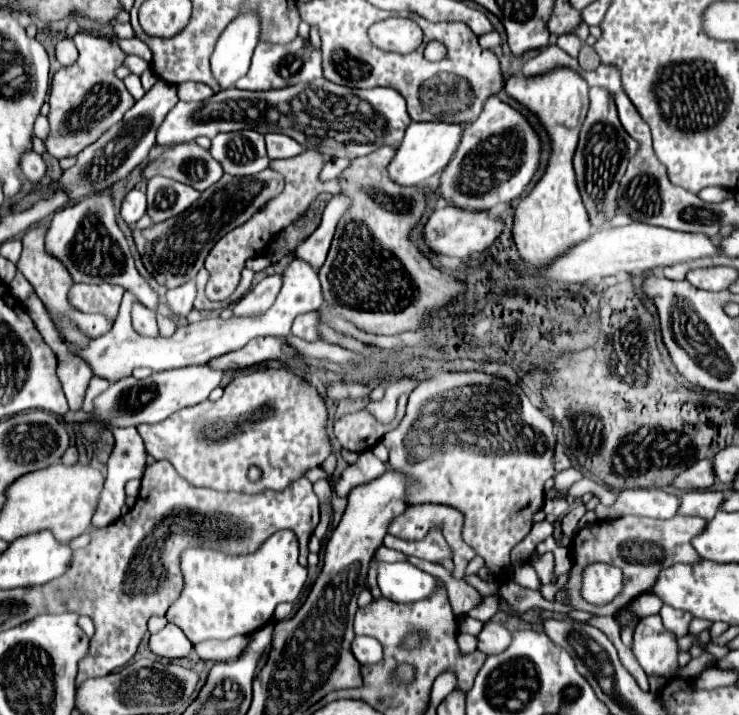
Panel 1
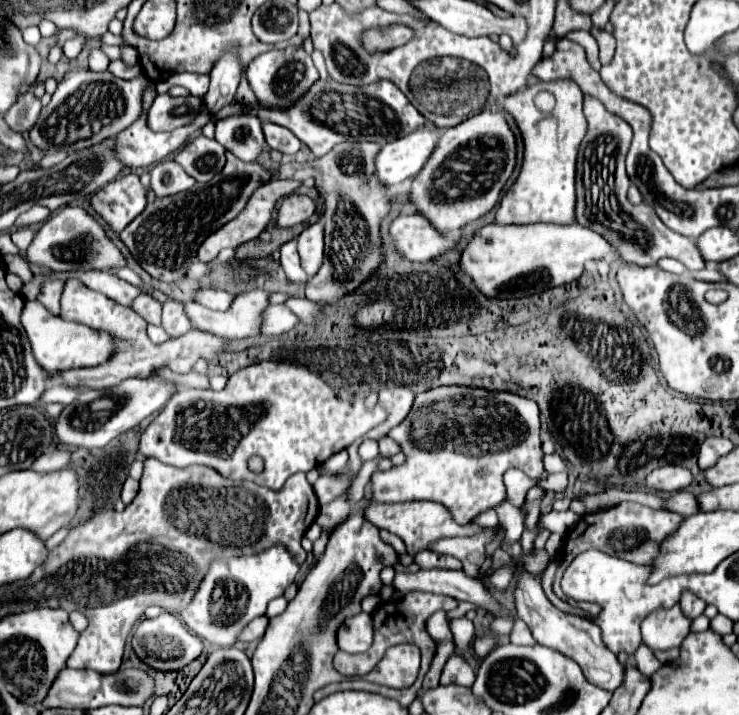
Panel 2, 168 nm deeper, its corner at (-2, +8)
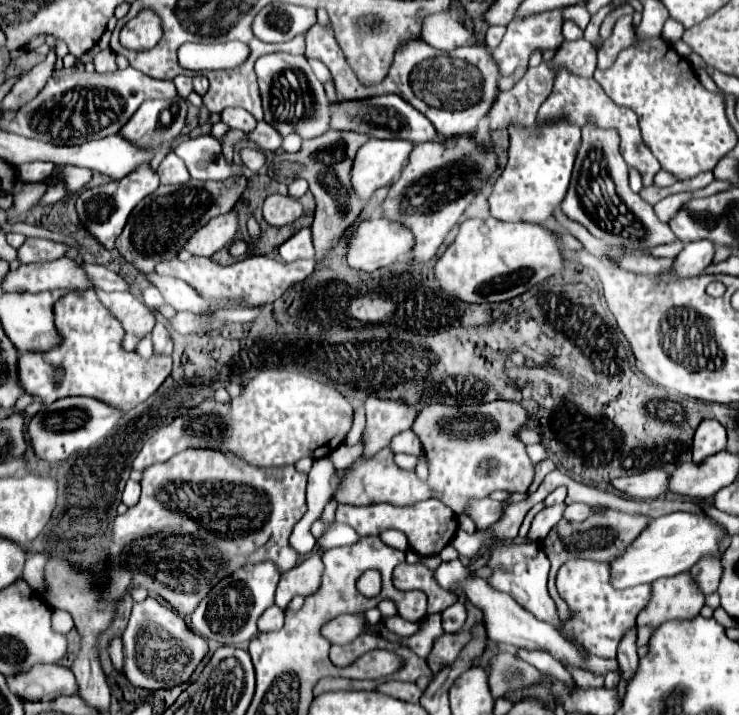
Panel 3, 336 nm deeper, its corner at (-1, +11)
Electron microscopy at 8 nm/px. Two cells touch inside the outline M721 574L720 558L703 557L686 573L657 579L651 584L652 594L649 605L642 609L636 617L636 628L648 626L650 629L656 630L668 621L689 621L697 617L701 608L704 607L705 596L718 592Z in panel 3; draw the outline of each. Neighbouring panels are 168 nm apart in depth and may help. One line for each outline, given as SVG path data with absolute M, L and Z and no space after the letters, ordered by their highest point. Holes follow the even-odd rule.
M703 557L688 572L702 595L706 596L718 592L722 574L720 558Z
M689 572L657 579L651 584L651 587L652 594L649 605L637 615L636 628L648 626L650 629L656 630L668 621L689 621L697 617L701 612L701 608L704 607L705 596L699 592L699 588L691 580Z

